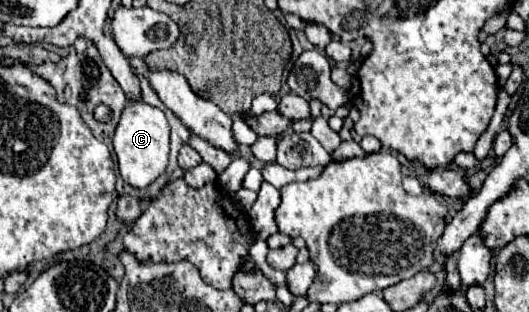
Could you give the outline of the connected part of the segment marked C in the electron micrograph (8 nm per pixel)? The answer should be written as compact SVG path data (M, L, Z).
M143 101L127 103L113 135L113 149L125 183L139 189L145 189L149 183L153 183L165 171L169 157L169 123L163 111Z

